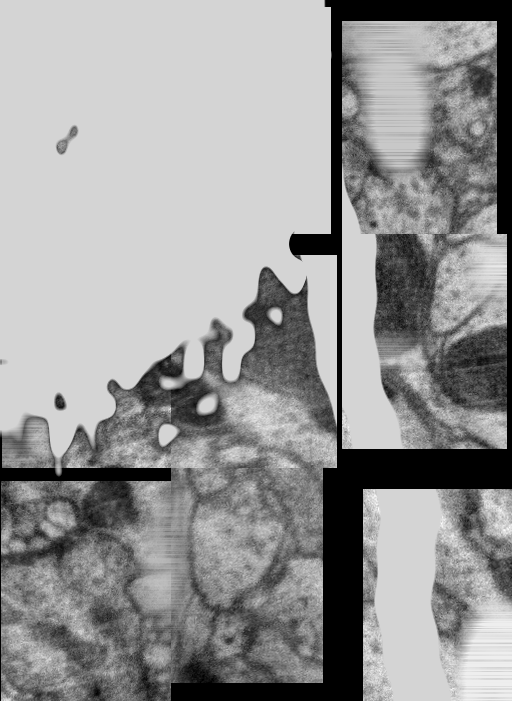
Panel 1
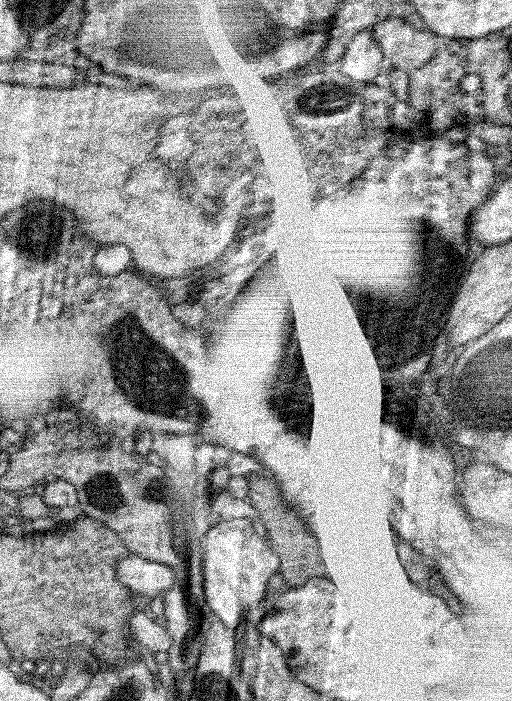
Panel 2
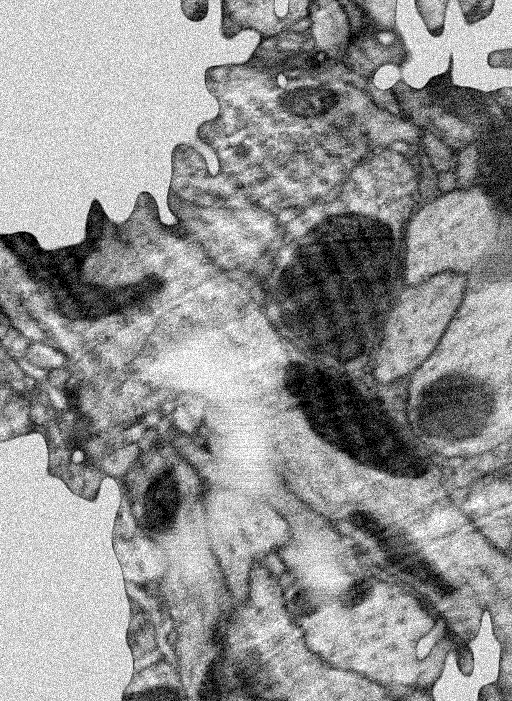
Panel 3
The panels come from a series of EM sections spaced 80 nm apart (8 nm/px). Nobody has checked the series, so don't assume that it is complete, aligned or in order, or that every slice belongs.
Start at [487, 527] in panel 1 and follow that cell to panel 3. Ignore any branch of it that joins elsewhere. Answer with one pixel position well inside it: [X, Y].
[493, 505]

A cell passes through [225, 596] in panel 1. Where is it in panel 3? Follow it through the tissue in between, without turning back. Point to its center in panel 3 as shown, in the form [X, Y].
[237, 529]

